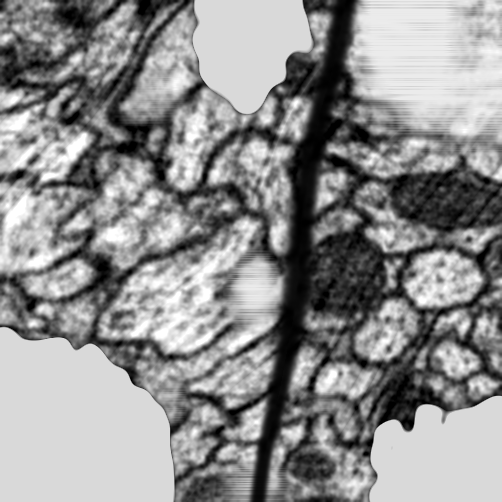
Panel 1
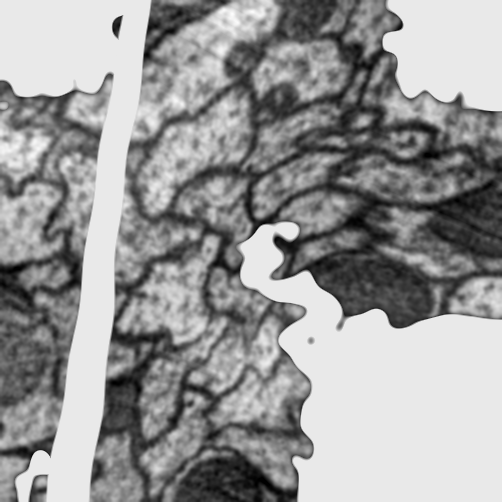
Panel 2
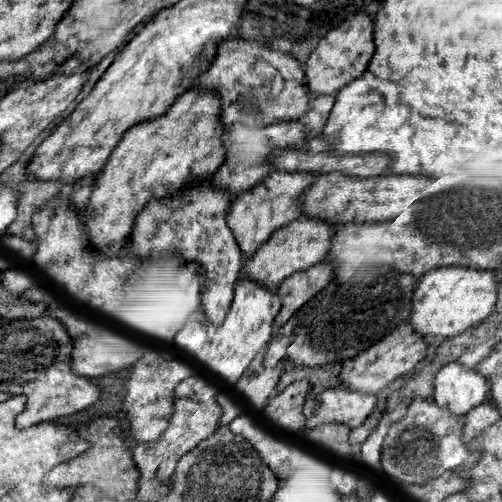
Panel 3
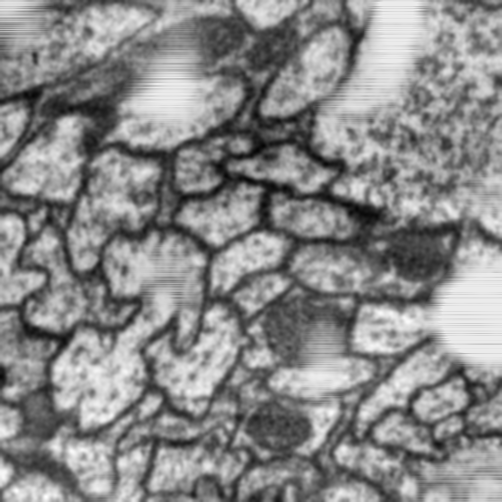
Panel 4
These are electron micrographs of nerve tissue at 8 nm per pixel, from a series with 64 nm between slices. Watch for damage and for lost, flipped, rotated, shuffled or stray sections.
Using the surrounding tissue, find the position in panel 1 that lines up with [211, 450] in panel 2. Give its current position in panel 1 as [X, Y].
[212, 465]

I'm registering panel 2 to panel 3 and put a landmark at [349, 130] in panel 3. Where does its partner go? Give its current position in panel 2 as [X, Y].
[377, 108]

